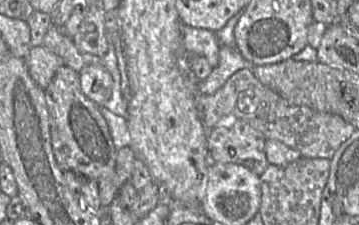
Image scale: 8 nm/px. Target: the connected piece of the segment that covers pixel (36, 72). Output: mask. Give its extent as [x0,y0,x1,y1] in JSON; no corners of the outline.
[25,45,64,90]

